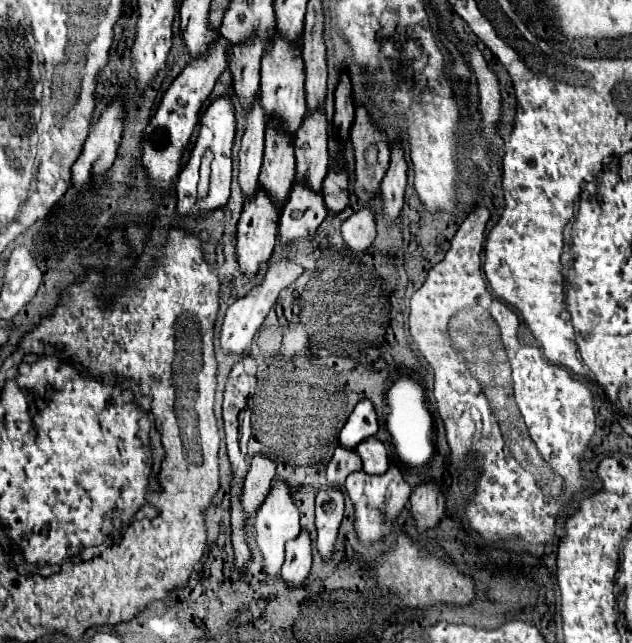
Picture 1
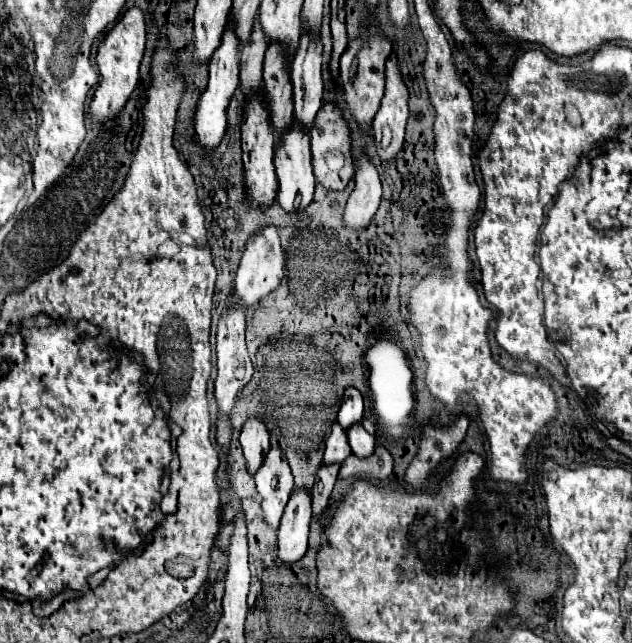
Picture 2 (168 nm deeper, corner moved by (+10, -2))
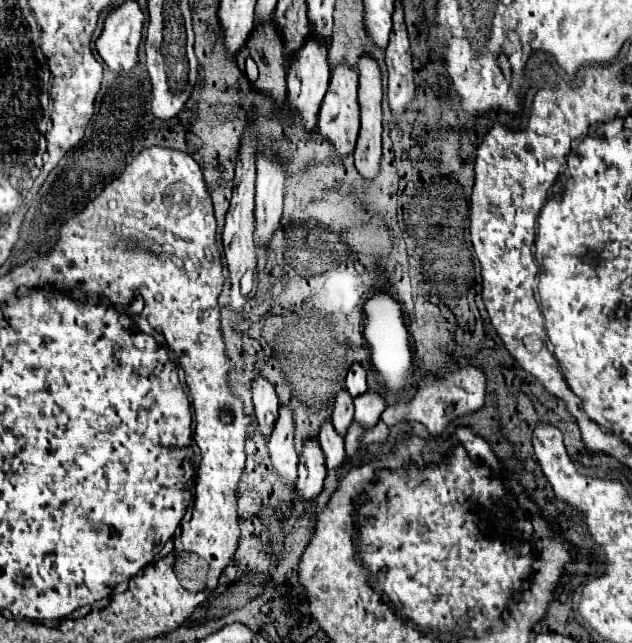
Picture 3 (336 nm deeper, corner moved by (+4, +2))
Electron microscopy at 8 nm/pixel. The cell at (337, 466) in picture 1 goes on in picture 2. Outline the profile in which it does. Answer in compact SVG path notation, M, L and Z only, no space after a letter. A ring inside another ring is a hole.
M335 420L331 436L327 438L327 448L325 448L325 462L343 462L351 454L351 446L347 442L347 434L343 426Z

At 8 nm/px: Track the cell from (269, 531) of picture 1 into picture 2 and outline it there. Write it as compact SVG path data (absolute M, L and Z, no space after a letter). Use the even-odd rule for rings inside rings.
M277 446L269 448L265 462L259 466L259 470L255 474L255 482L257 482L257 490L263 498L261 508L265 514L265 522L277 530L285 504L295 488L291 468L289 468L287 458L281 448L277 448Z

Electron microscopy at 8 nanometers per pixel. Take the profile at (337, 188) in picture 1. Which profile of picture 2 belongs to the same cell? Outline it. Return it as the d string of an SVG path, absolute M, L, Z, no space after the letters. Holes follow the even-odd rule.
M331 100L323 102L323 108L317 112L317 122L313 122L311 152L313 152L315 178L327 190L343 190L355 174L353 156L351 156L351 130L347 120L343 118L343 112Z

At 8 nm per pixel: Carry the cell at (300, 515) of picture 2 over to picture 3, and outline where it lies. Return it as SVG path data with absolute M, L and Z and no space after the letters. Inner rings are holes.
M309 440L299 456L299 480L295 484L295 496L299 500L315 500L323 492L323 482L327 468L323 462L323 452L317 440Z

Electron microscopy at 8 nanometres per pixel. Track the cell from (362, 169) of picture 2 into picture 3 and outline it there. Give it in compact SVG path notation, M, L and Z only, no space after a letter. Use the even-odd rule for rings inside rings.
M361 58L359 60L359 106L361 106L361 132L359 132L359 142L355 146L355 168L359 174L367 180L375 180L379 176L381 168L381 72L375 60L371 58Z

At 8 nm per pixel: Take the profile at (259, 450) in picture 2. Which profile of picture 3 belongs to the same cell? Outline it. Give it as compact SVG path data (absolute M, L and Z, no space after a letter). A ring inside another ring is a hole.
M263 378L253 380L253 406L259 430L265 438L269 438L279 418L279 398L275 394L275 388Z

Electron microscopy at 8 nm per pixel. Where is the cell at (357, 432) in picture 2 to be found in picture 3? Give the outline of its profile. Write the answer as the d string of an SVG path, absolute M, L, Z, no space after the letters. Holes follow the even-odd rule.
M365 392L363 396L355 398L355 422L363 428L371 428L379 422L381 412L385 410L385 400L375 392Z

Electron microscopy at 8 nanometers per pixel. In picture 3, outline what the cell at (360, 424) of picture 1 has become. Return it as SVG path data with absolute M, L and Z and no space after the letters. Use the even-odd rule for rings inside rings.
M357 364L351 366L351 370L349 370L349 374L347 374L347 384L345 384L345 388L347 388L347 392L349 392L353 398L357 398L359 394L365 394L365 392L367 392L365 370L363 370L361 366L357 366Z

